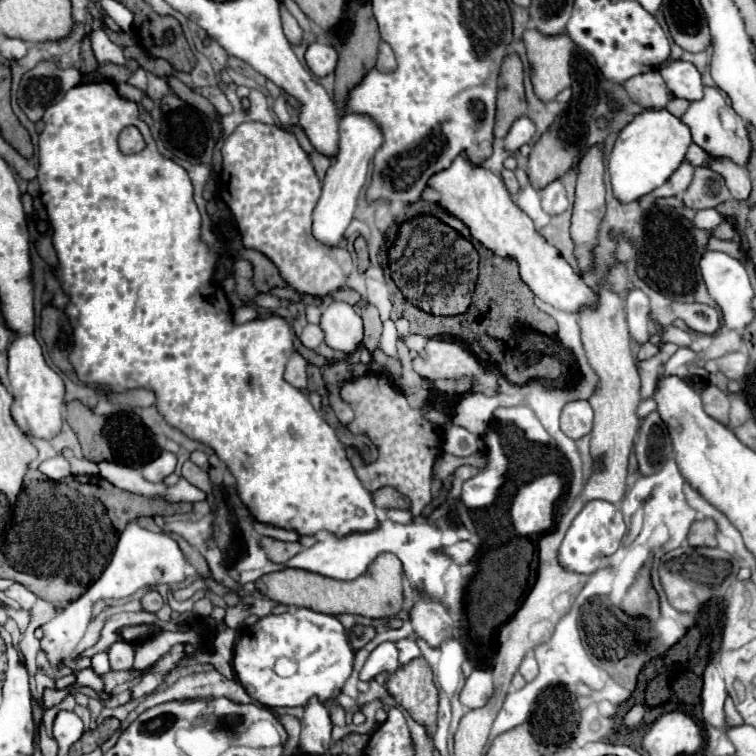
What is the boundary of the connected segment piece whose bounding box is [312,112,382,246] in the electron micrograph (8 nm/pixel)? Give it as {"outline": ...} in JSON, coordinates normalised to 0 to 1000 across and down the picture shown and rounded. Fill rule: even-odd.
{"outline":[[[460,148],[452,153],[447,206],[439,212],[439,220],[434,222],[434,230],[426,246],[426,259],[415,278],[413,310],[423,320],[434,325],[444,325],[455,315],[455,307],[468,288],[476,254],[484,243],[487,217],[500,201],[500,193],[505,193],[505,172],[500,172],[500,164],[495,161],[495,156],[489,156],[487,151],[468,151],[468,148]]]}

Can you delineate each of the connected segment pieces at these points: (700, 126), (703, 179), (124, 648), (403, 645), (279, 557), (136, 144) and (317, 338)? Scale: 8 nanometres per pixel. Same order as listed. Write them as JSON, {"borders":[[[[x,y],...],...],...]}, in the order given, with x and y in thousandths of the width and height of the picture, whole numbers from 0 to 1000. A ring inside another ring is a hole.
{"borders":[[[[931,116],[931,130],[923,135],[913,135],[913,143],[902,153],[902,161],[910,164],[918,190],[931,196],[939,206],[960,206],[976,220],[987,220],[992,204],[987,161],[968,146],[968,140],[960,138],[958,122],[952,116]]],[[[921,222],[918,238],[910,246],[910,251],[902,257],[905,272],[915,278],[931,278],[931,275],[947,275],[950,270],[960,267],[963,249],[958,243],[958,235],[939,222]]],[[[161,847],[151,849],[143,860],[148,886],[172,886],[177,878],[177,857]]],[[[526,847],[526,849],[524,849],[524,857],[526,857],[526,862],[529,862],[529,868],[526,868],[529,878],[537,878],[537,876],[558,868],[558,865],[556,865],[556,857],[550,854],[548,847]]],[[[344,712],[344,722],[352,725],[360,743],[381,743],[384,738],[389,738],[389,733],[399,728],[397,717],[370,717],[362,712]]],[[[172,167],[172,169],[161,172],[161,177],[159,177],[159,198],[164,204],[177,204],[177,201],[188,198],[188,193],[190,193],[190,188],[188,188],[188,183],[185,183],[180,169]]],[[[407,429],[402,437],[399,437],[399,442],[397,442],[397,452],[405,458],[405,460],[418,460],[418,458],[423,458],[426,452],[429,452],[429,439],[423,437],[423,431],[418,431],[418,429]]]]}

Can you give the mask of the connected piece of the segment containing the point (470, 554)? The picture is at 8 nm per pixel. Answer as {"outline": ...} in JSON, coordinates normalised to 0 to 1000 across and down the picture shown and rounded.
{"outline":[[[606,717],[606,720],[601,720],[601,722],[585,725],[585,733],[595,735],[598,743],[603,743],[603,746],[616,746],[616,743],[622,743],[622,741],[627,738],[630,728],[632,728],[632,725],[630,725],[627,720],[622,720],[622,717]]]}

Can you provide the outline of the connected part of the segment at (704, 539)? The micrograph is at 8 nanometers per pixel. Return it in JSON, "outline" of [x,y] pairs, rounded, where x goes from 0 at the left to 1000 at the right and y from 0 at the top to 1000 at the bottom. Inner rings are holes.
{"outline":[[[942,685],[918,690],[910,706],[913,722],[947,722],[947,690]]]}

